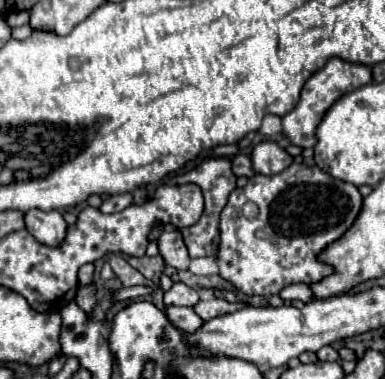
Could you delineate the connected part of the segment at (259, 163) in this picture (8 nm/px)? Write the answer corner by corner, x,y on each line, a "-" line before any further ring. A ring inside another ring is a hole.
273,141
259,143
253,149
251,159
253,159
255,171
261,175
277,175
293,163
293,157
279,143
273,143

